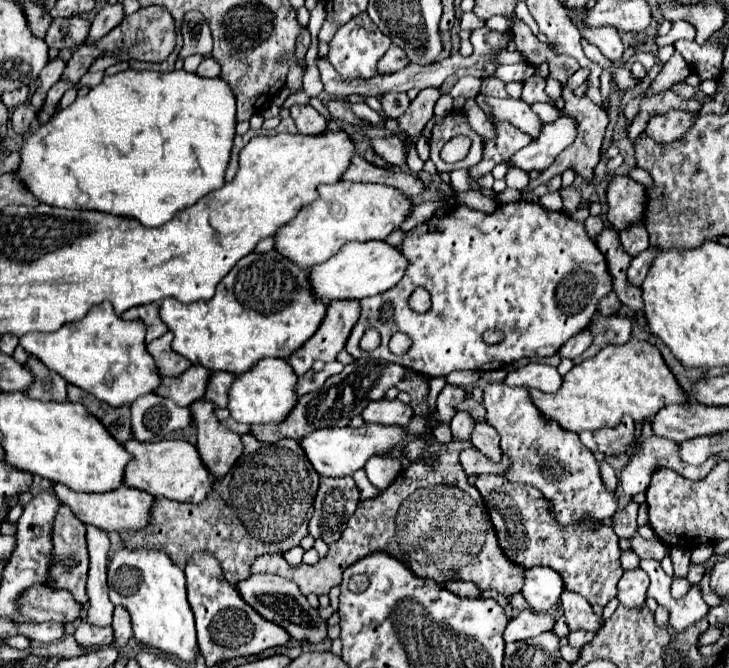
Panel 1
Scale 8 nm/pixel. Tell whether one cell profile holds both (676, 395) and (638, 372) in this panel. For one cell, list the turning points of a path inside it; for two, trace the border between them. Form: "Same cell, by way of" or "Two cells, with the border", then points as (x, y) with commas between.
Same cell, by way of (654, 387)

